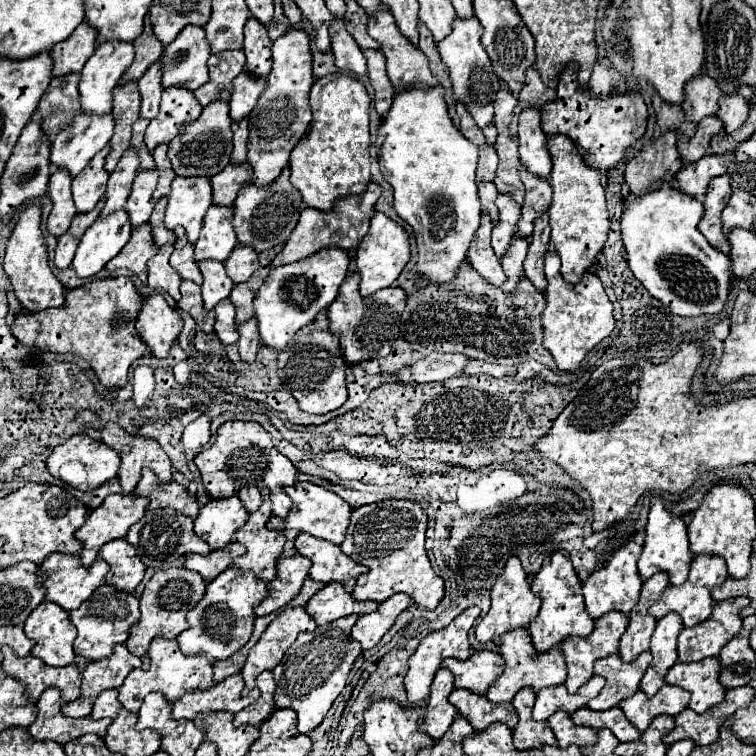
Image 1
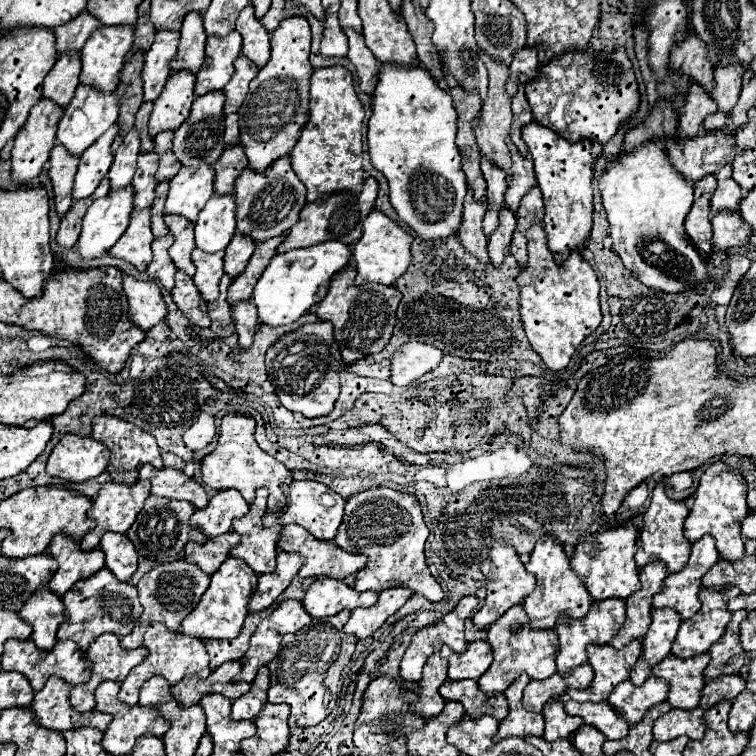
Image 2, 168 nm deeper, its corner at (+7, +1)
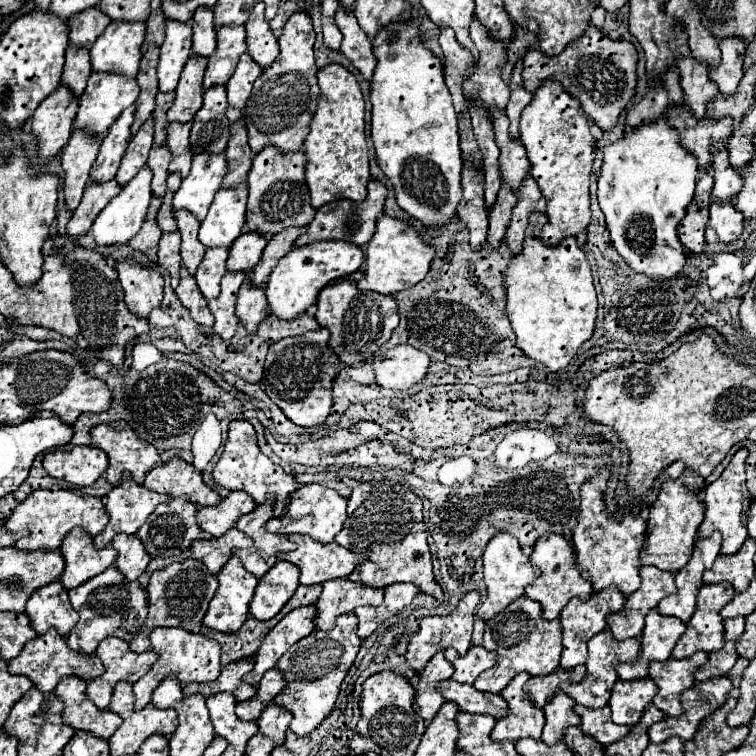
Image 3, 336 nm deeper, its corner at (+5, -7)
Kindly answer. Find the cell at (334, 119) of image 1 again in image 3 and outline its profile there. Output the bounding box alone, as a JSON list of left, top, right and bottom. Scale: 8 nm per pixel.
[304,64,370,208]

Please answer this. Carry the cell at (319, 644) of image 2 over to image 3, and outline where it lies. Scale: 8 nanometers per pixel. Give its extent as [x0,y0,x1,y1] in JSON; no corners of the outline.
[274,614,360,736]

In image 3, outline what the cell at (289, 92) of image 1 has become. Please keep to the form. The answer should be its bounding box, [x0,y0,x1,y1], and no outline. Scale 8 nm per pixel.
[244,12,320,154]

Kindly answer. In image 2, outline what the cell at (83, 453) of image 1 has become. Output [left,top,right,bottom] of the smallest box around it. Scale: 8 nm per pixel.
[46,434,108,482]

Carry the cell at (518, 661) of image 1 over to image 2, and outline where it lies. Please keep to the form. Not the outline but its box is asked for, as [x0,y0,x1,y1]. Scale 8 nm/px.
[478,606,558,694]

